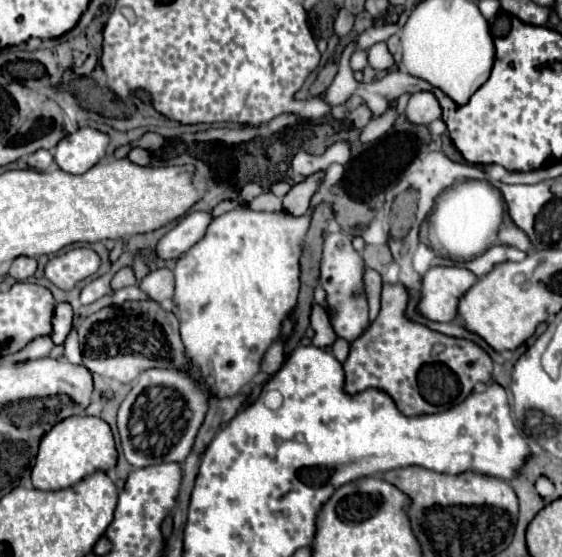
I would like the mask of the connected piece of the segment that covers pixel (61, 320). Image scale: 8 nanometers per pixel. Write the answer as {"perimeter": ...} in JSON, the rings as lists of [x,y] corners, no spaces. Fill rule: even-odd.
{"perimeter":[[[57,303],[51,325],[53,325],[53,331],[51,331],[53,343],[55,345],[63,343],[65,337],[69,335],[69,331],[73,329],[73,307],[69,303]]]}

